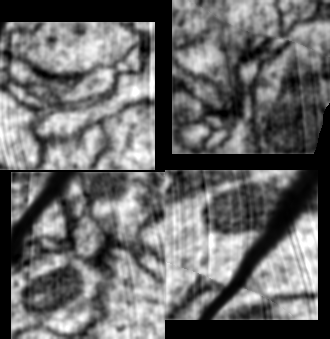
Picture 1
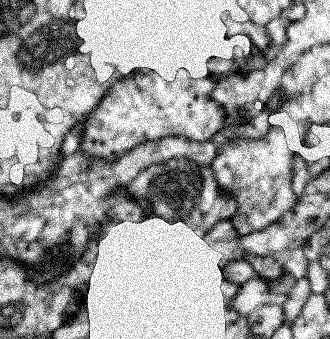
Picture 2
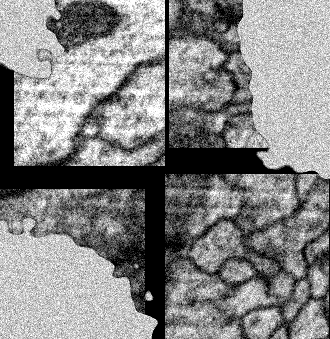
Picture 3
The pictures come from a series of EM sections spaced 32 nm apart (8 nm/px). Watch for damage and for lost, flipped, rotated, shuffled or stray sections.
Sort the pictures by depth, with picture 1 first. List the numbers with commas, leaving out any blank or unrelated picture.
1, 2, 3

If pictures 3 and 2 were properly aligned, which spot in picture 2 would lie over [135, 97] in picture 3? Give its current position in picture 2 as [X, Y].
[111, 113]

